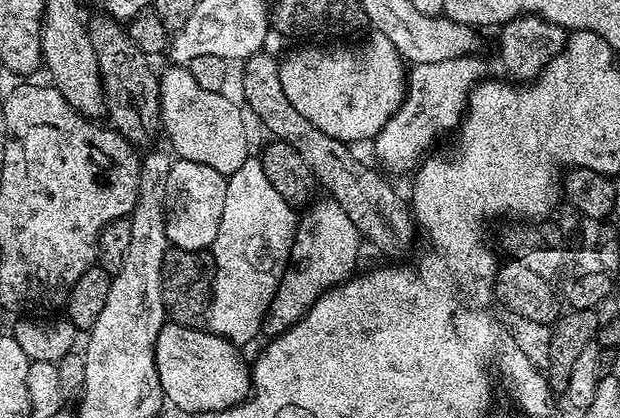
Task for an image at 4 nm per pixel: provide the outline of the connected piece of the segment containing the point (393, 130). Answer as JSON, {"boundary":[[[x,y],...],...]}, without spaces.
{"boundary":[[[474,57],[416,63],[409,68],[408,86],[402,104],[372,140],[375,157],[383,163],[381,166],[391,176],[398,175],[401,171],[409,172],[412,165],[419,162],[424,153],[422,150],[429,145],[434,131],[450,131],[453,127],[455,130],[461,124],[470,93],[487,74],[485,71],[485,65],[477,63]]]}

